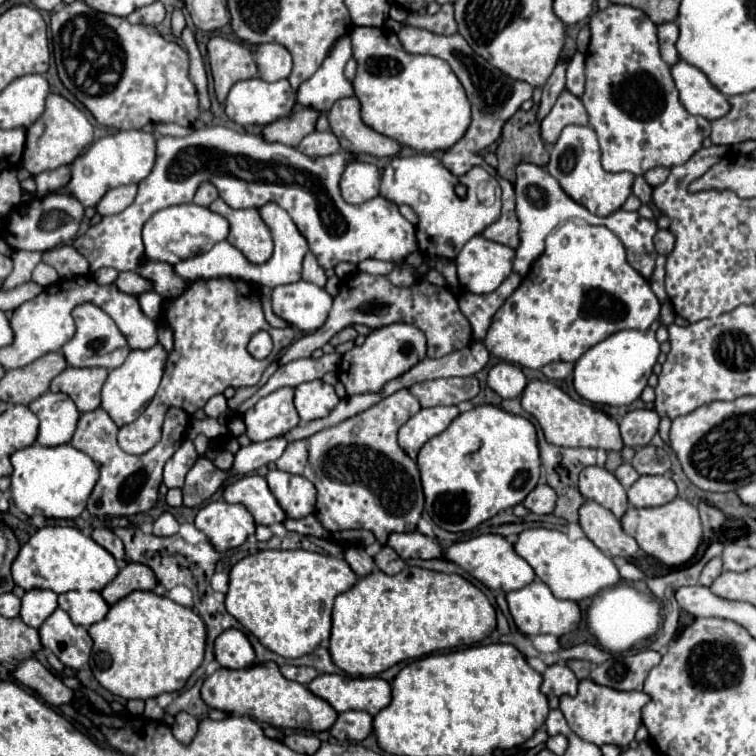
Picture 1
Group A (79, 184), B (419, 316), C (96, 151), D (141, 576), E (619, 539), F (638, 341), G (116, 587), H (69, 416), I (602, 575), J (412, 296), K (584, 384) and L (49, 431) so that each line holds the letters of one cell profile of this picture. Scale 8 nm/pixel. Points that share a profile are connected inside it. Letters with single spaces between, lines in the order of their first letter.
A C
B J
D G
E
F K
H L
I

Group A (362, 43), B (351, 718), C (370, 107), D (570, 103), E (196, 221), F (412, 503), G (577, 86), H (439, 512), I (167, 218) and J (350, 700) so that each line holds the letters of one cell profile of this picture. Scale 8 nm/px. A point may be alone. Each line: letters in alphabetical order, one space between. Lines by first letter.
A C
B
D
E I
F
G
H
J

